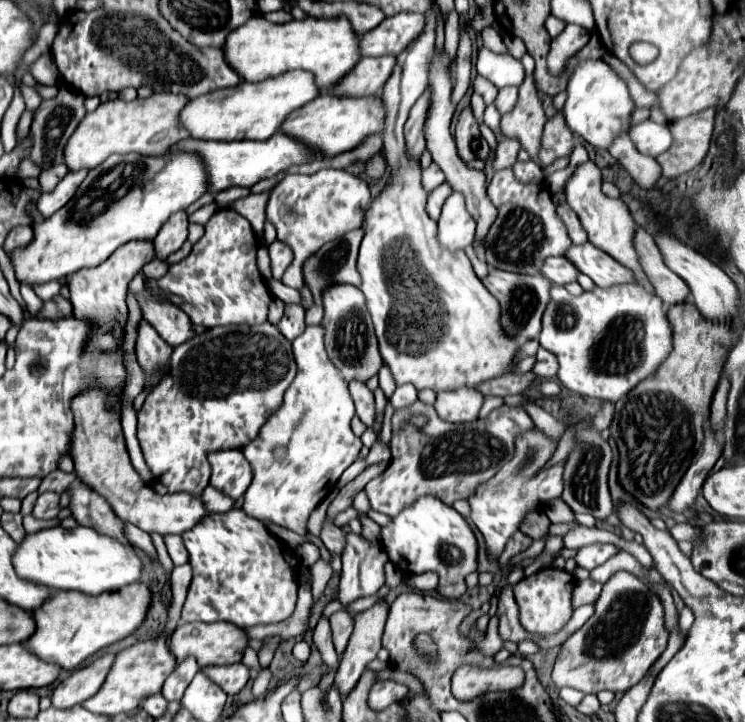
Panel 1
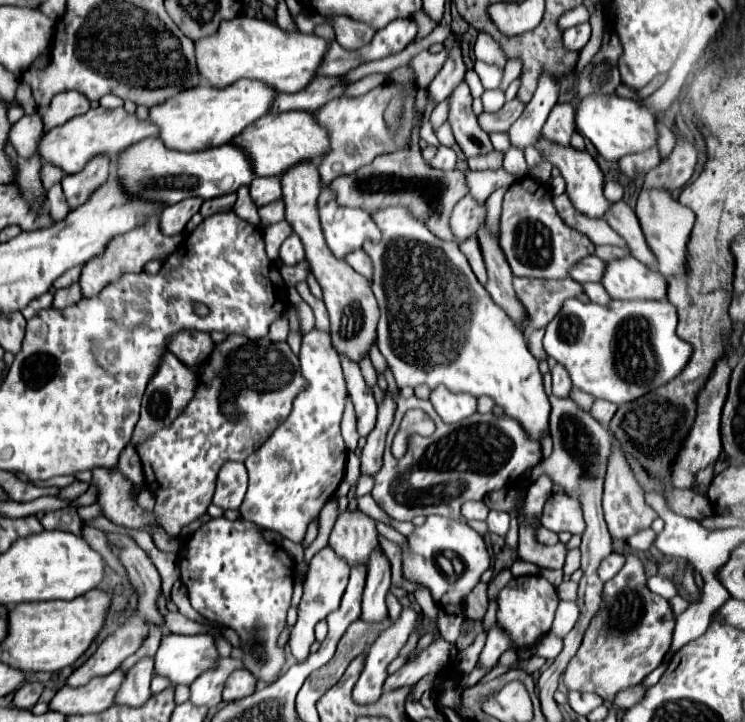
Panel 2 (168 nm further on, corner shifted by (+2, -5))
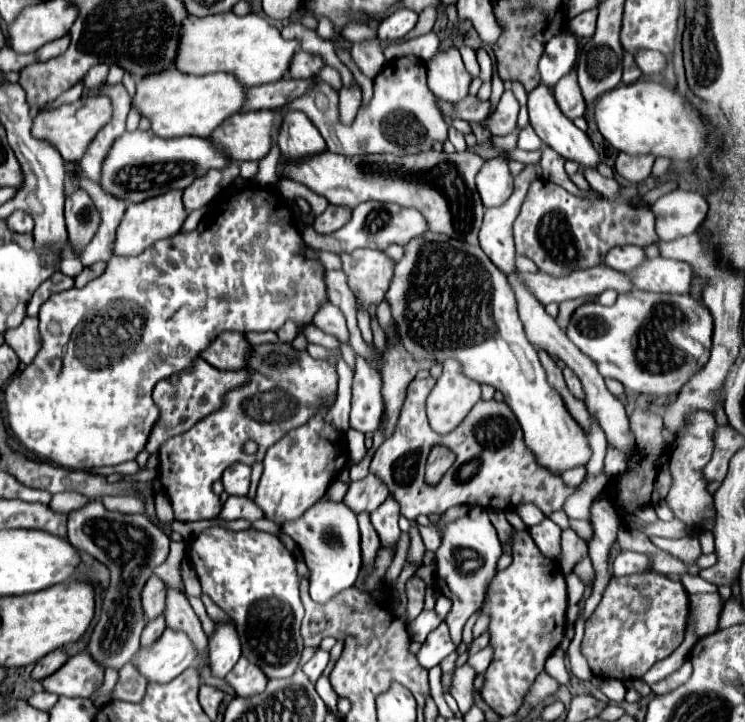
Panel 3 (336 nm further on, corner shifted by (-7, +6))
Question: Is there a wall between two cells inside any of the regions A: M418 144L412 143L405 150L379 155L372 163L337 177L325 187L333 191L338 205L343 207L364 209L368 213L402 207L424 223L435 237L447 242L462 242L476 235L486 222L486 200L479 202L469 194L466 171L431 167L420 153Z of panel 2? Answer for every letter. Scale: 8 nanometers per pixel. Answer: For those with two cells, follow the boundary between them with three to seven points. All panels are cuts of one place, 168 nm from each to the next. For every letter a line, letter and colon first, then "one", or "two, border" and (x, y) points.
A: two, border (468, 194), (454, 206), (450, 216), (450, 227), (457, 241)

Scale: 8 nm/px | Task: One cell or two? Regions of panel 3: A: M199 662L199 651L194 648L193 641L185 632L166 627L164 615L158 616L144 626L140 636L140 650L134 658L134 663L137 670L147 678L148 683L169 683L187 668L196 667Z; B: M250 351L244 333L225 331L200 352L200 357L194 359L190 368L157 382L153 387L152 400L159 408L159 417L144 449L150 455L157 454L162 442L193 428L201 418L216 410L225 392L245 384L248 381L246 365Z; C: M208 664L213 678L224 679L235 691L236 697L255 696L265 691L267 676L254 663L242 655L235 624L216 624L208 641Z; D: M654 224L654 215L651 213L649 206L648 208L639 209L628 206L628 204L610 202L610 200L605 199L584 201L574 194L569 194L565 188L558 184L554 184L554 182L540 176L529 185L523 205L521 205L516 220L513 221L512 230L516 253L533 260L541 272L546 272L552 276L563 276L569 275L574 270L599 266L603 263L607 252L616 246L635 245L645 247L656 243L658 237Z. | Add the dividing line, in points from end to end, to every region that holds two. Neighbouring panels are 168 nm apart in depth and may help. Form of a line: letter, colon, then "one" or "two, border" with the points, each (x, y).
A: two, border (166, 627), (153, 643), (140, 649)
B: two, border (199, 357), (202, 357), (218, 369), (245, 369)
C: two, border (242, 655), (233, 667), (223, 678)
D: one

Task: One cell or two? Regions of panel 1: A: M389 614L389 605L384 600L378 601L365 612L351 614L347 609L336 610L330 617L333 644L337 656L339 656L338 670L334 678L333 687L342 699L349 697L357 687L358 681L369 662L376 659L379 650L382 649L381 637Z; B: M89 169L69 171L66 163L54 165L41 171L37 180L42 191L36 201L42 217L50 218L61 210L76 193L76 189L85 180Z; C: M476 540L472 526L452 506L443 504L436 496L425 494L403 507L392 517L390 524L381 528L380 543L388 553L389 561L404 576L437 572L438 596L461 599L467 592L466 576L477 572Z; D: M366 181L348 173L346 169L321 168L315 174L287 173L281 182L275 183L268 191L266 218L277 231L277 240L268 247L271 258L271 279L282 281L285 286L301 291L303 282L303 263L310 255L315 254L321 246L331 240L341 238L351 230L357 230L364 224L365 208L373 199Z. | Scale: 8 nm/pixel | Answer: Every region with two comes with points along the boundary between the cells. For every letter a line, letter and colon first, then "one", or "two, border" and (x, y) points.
A: two, border (354, 615), (351, 634), (339, 657)
B: two, border (69, 171), (52, 189), (42, 191)
C: one
D: two, border (277, 240), (283, 241), (293, 253), (293, 260), (283, 272), (281, 280)

